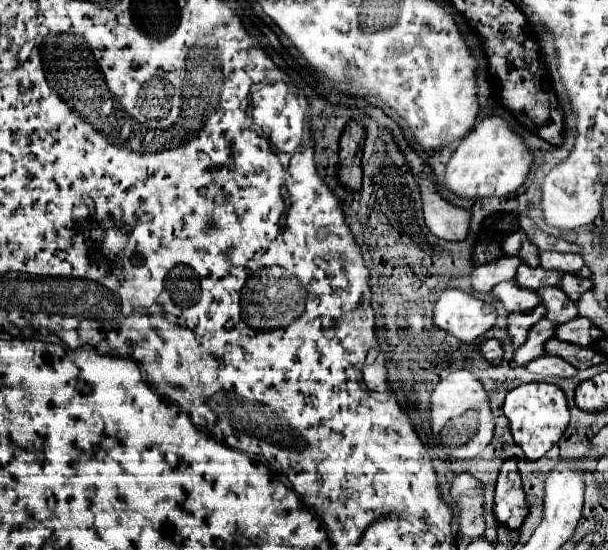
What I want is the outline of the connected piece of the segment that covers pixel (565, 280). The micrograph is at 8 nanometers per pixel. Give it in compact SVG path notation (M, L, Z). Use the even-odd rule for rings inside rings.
M562 274L560 286L562 286L564 292L570 294L570 298L576 302L582 292L586 292L586 290L592 288L592 282L590 282L588 278L578 278L578 276L572 276L572 274Z

